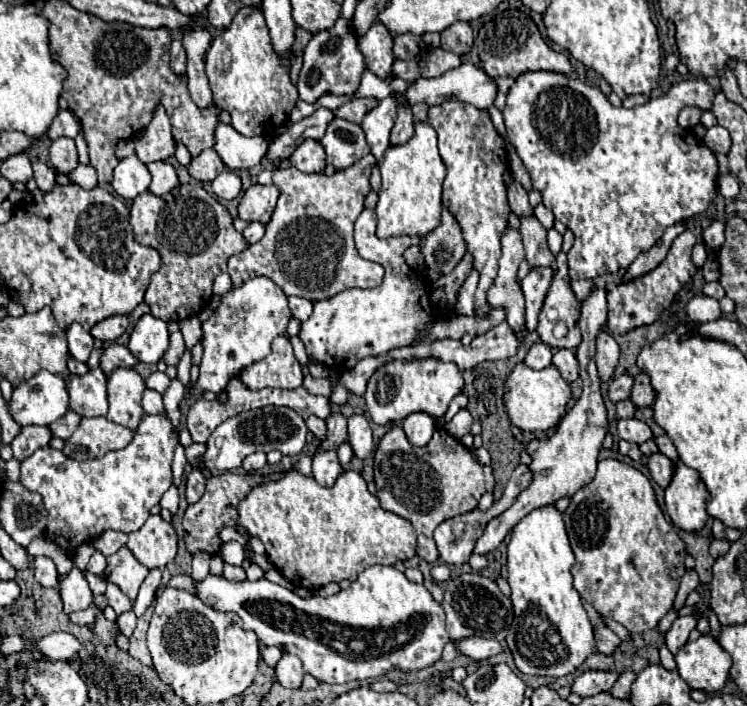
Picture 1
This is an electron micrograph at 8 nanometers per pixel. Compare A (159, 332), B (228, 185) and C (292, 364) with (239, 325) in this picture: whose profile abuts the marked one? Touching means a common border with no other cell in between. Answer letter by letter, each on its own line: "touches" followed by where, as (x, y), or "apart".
A: apart
B: apart
C: touches (265, 357)

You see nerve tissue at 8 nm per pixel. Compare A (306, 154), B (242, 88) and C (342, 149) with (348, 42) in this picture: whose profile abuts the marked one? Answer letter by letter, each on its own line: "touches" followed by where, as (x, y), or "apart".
A: apart
B: touches (308, 42)
C: apart

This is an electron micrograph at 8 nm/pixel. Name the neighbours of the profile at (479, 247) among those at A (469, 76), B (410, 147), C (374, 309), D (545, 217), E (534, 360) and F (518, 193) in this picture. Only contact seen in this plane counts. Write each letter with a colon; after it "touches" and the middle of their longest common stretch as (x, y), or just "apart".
A: touches (459, 100)
B: touches (441, 160)
C: touches (476, 288)
D: apart
E: apart
F: touches (506, 194)

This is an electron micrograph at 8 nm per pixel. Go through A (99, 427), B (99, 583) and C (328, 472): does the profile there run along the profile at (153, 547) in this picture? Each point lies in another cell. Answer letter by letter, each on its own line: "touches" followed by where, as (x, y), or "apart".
A: apart
B: apart
C: apart

